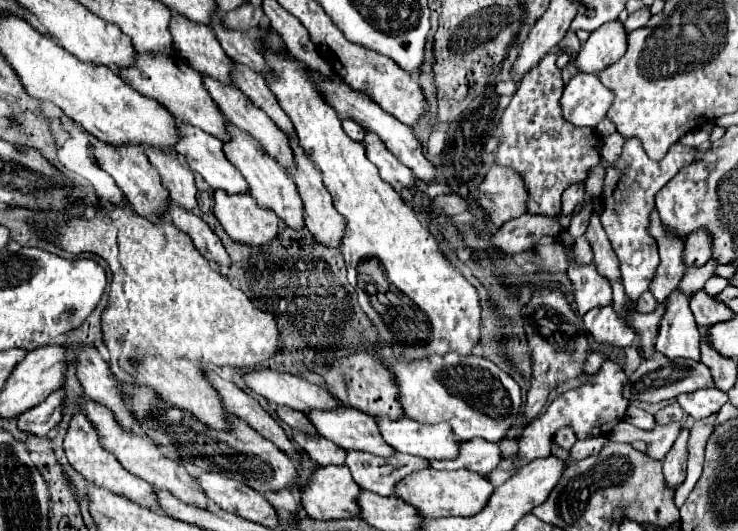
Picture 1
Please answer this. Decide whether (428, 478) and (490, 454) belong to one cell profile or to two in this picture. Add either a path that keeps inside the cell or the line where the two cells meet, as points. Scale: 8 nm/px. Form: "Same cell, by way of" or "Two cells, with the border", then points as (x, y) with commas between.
Two cells, with the border (428, 468), (437, 470), (467, 469), (468, 471), (478, 473), (478, 475), (486, 476)

